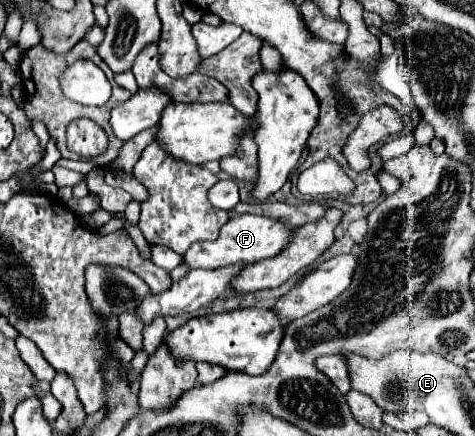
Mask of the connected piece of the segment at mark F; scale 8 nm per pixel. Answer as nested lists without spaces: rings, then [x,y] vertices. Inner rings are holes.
[[[241,214],[241,216],[233,216],[219,232],[217,240],[213,242],[195,242],[191,244],[191,248],[183,254],[183,266],[187,266],[189,270],[195,268],[205,268],[205,270],[215,270],[215,268],[223,268],[223,266],[231,266],[231,264],[253,264],[265,258],[273,258],[277,256],[291,238],[291,228],[287,228],[281,222],[275,222],[273,218],[265,218],[265,216],[253,216],[253,214]]]

